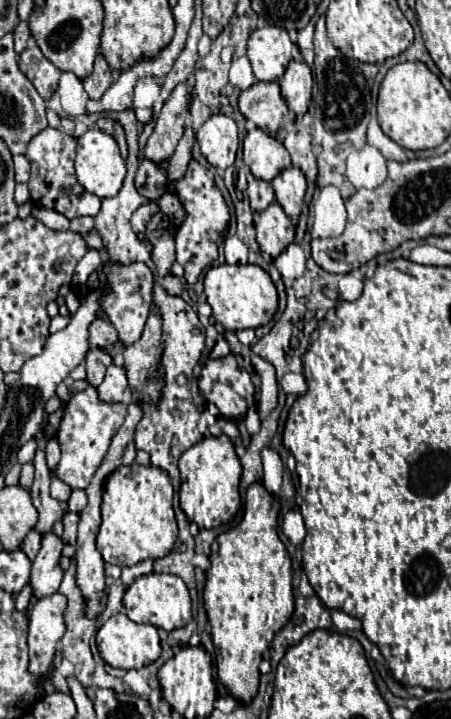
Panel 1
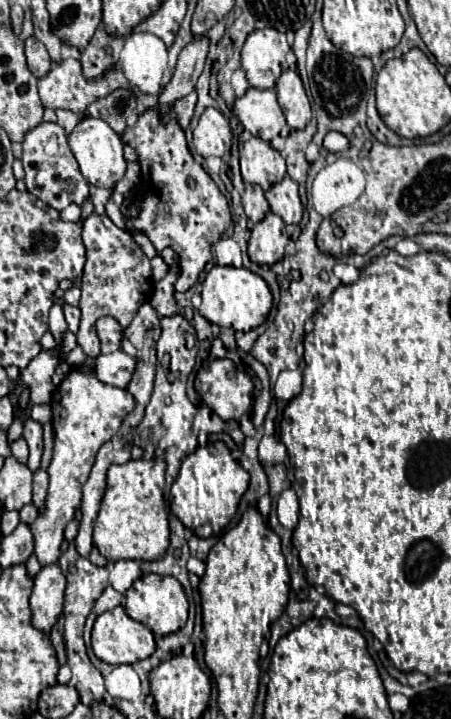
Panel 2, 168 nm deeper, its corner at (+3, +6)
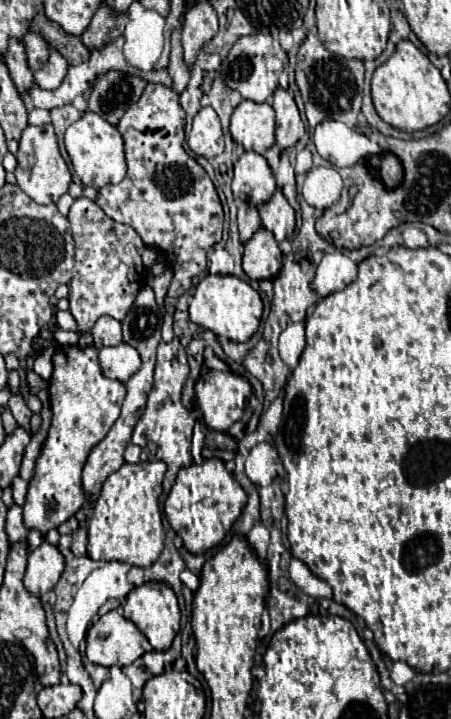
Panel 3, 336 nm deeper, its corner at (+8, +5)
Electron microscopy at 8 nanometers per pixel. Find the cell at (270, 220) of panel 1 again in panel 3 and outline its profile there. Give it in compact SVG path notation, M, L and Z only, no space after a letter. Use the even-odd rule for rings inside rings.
M261 227L245 243L243 271L247 273L249 279L257 279L257 281L269 279L269 277L275 277L277 271L281 269L281 259L283 259L283 253L279 249L279 243L271 235L271 231Z

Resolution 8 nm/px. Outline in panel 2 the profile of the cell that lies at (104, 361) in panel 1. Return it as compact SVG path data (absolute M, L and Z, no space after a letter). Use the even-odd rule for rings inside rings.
M90 214L82 218L82 242L86 246L86 264L84 264L84 274L82 274L82 296L78 302L78 308L82 312L80 316L80 330L78 330L78 344L86 352L86 338L88 330L94 328L96 320L102 316L114 316L120 326L128 326L132 318L136 316L136 310L144 302L144 290L148 284L148 296L152 292L152 278L148 276L146 282L146 272L150 272L150 260L146 254L140 250L140 246L134 242L134 238L118 228L108 216L100 214Z

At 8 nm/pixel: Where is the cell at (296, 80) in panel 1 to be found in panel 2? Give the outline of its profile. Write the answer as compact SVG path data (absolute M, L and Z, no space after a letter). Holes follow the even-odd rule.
M286 70L278 78L274 90L278 94L278 102L284 110L290 130L302 130L310 122L312 116L310 116L310 102L308 102L308 96L306 96L306 90L302 86L298 72Z

